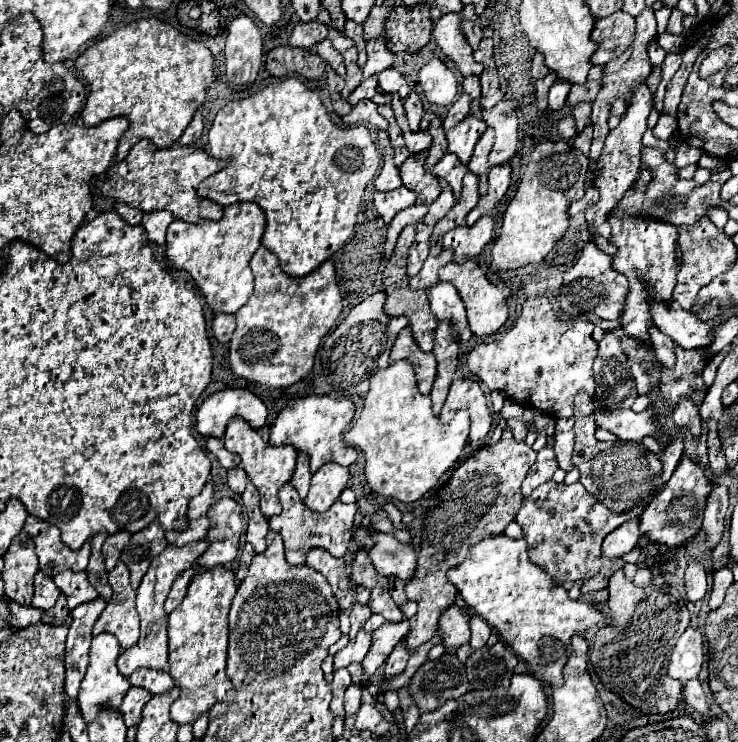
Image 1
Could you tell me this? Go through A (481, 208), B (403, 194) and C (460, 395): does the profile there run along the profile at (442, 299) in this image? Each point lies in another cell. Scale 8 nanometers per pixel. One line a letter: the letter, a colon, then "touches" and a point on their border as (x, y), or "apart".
A: apart
B: apart
C: apart

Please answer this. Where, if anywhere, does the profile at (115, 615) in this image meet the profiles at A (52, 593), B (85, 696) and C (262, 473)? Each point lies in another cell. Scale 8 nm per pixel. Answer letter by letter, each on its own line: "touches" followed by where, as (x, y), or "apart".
A: apart
B: touches (113, 635)
C: apart

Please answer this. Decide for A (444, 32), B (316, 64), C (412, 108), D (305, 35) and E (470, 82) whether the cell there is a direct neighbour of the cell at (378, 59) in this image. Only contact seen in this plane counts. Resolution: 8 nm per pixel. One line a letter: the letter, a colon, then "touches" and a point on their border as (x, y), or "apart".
A: apart
B: apart
C: apart
D: apart
E: apart

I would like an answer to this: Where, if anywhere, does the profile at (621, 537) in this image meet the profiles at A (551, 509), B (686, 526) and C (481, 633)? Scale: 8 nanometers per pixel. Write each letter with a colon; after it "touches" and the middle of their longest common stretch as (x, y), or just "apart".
A: touches (611, 531)
B: touches (638, 526)
C: apart

